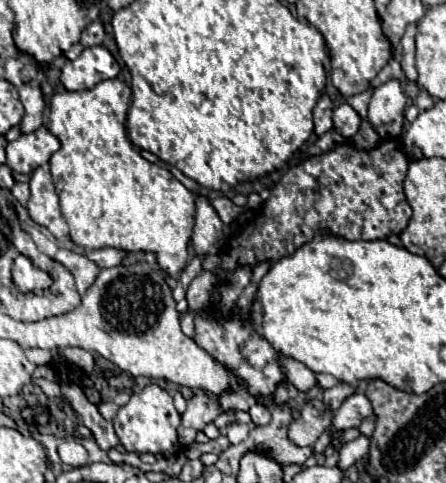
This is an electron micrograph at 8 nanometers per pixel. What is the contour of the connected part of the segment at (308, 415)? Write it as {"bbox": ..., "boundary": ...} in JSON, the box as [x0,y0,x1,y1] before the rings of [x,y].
{"bbox":[289,400,333,446],"boundary":[[[309,400],[299,418],[293,420],[289,428],[289,438],[297,446],[313,446],[315,440],[331,426],[331,420],[333,412],[323,404],[323,400]]]}

